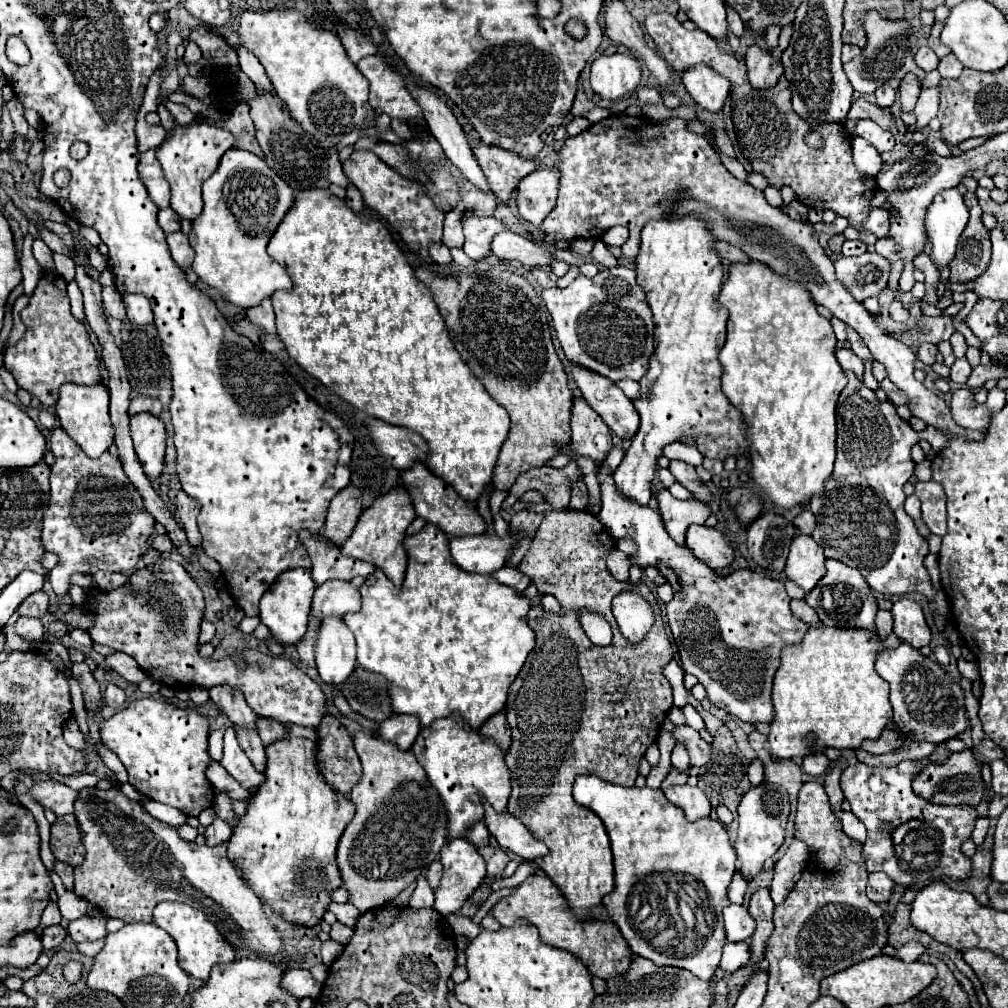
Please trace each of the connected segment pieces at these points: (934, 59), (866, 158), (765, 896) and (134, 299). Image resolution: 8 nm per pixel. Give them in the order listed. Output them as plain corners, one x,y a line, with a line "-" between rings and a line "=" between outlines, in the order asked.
922,46
916,56
914,56
916,64
924,70
924,72
930,72
930,70
936,70
938,68
938,56
932,52
932,48
928,46
=
860,137
852,138
852,157
856,168
864,174
876,176
884,166
878,150
870,142
=
758,888
748,906
752,918
756,920
756,932
750,938
750,950
752,950
752,960
750,962
760,962
764,958
764,942
772,934
772,914
774,914
774,902
770,898
768,888
=
126,294
122,296
124,300
124,306
126,306
126,316
132,324
136,326
144,326
144,324
152,324
154,318
152,318
152,308
150,308
150,302
148,298
140,296
140,294

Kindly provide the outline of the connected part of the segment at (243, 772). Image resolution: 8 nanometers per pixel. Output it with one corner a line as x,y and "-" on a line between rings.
228,728
224,732
224,758
220,762
230,776
234,776
244,788
254,788
260,786
266,776
256,772
256,768
252,766
252,762
248,760
248,756
240,750
238,742
236,742
236,732
234,728

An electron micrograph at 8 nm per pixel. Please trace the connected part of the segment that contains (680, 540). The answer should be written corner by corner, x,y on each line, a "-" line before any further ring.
668,490
658,492
658,506
660,506
660,516
664,522
664,528
672,536
672,540
678,546
686,546
686,530
690,524
704,524
706,518
712,514
710,506
704,502
698,502
694,498
690,500
676,500

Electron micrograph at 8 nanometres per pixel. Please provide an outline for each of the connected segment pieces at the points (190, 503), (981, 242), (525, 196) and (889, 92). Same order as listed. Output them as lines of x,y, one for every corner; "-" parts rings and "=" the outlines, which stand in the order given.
182,490
176,494
176,510
178,510
178,518
186,530
186,536
190,540
190,544
194,548
202,548
202,536
196,524
196,516
200,510
200,502
192,500
190,496
186,496
=
968,192
964,196
966,206
970,210
970,220
966,224
966,230
962,232
958,240
956,256
950,260
950,278
948,282
972,282
976,280
990,264
992,244
990,244
990,232
984,228
980,216
982,208
978,204
976,194
=
540,164
518,186
518,210
524,220
540,226
556,206
560,172
554,164
=
880,86
880,88
874,92
874,96
876,96
876,104
878,104
880,108
890,108
890,106
894,104
894,100
896,100
896,92
894,92
890,86

